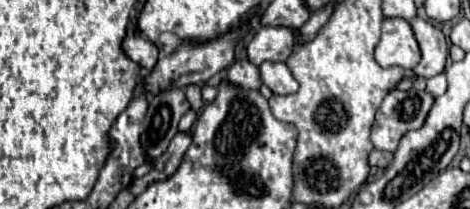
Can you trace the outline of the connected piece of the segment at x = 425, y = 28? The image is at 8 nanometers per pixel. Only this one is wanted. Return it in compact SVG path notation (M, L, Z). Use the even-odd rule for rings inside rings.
M413 17L409 23L413 27L415 39L423 55L419 65L413 67L413 73L425 79L439 75L445 69L445 59L447 59L445 35L441 33L441 29L437 29L435 25L431 25L429 21L421 17Z

